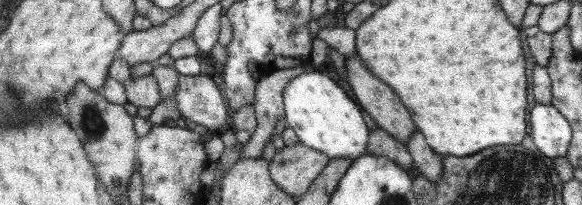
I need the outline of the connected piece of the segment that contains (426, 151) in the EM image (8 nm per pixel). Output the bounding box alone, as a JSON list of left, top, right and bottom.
[406,132,443,183]

